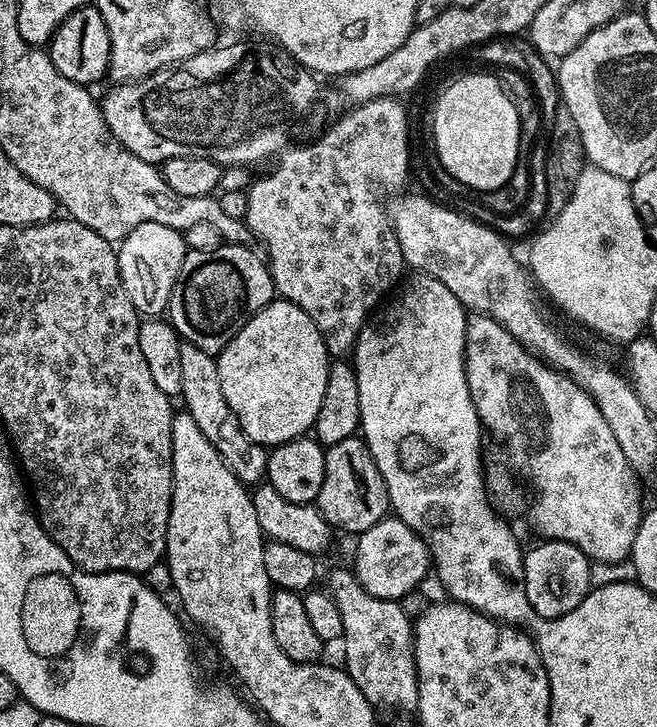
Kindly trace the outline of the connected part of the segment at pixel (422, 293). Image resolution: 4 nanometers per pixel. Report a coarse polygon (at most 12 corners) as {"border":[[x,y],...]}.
{"border":[[419,270],[361,328],[359,431],[395,519],[490,499],[469,313]]}

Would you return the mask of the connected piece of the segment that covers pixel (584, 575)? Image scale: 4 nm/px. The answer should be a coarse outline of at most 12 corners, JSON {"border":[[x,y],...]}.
{"border":[[564,540],[525,551],[522,583],[541,617],[590,593],[592,562]]}

